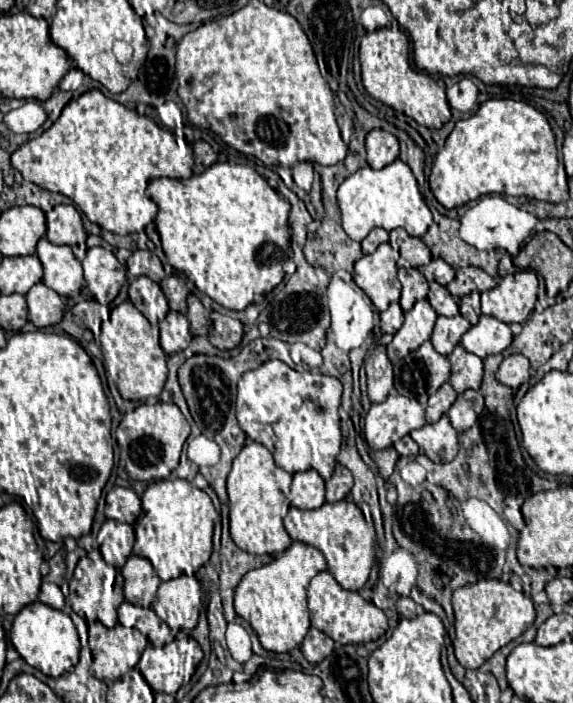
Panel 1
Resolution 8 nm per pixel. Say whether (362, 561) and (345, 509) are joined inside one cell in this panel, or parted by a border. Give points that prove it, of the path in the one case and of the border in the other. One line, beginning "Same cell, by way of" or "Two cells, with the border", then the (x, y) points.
Same cell, by way of (357, 533)

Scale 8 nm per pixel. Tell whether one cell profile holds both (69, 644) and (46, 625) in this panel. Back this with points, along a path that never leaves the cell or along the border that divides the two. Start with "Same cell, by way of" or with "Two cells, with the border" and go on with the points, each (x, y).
Same cell, by way of (57, 638)

